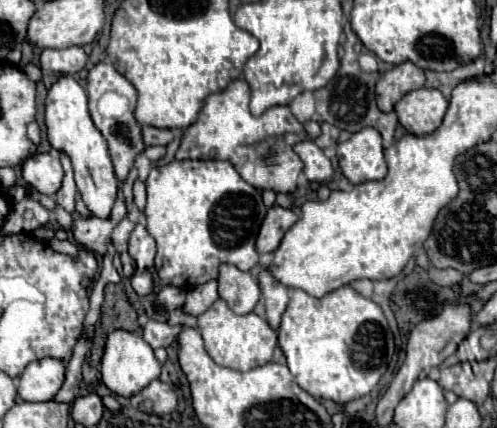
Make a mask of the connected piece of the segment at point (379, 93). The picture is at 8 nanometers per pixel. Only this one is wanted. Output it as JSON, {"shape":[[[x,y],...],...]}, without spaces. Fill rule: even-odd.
{"shape":[[[410,60],[394,66],[388,70],[376,84],[376,100],[382,112],[390,112],[394,104],[410,90],[422,88],[426,82],[426,74],[420,66],[412,64]]]}

